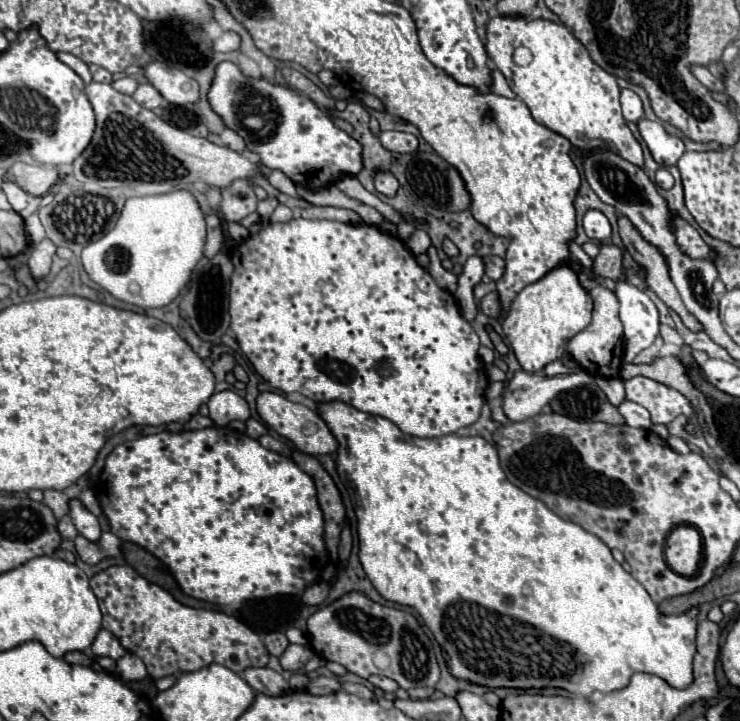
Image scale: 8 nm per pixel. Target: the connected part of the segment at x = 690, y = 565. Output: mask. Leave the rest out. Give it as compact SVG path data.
M678 526L666 542L666 562L680 576L694 576L702 562L702 538L692 526Z

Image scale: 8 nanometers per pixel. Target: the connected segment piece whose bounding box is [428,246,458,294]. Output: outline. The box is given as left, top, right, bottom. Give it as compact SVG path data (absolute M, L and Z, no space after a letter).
M430 246L430 248L428 248L428 258L430 258L428 272L432 274L432 277L438 286L454 294L454 292L456 292L456 288L458 288L458 276L456 276L456 274L452 274L452 272L448 272L448 270L440 264L438 254L436 254L436 248L434 248L434 246Z

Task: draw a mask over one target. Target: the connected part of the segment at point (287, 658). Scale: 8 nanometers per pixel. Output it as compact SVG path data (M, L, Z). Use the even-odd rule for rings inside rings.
M290 644L286 652L280 656L280 666L288 672L300 672L304 664L314 656L314 650L310 646L298 646Z

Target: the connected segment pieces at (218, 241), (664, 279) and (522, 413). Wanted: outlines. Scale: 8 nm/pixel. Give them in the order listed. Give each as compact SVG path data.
M216 214L206 216L206 226L208 226L208 236L204 244L204 256L212 258L216 252L220 252L220 246L224 240L224 226Z
M620 218L618 220L618 232L620 232L620 238L624 242L624 248L628 250L628 254L638 262L638 266L642 268L644 272L644 280L648 284L648 288L670 308L674 310L684 326L692 332L702 332L702 324L686 310L686 306L682 304L680 300L680 294L678 290L674 288L670 276L668 276L668 266L664 262L664 258L660 256L660 252L648 244L646 240L642 240L642 236L638 234L638 230L630 224L630 220L626 218Z
M518 370L508 386L508 392L504 394L504 414L512 422L528 420L552 400L556 394L588 384L594 378L586 374L584 370L576 374L562 374L562 376L540 376L540 374L526 374L524 370Z

